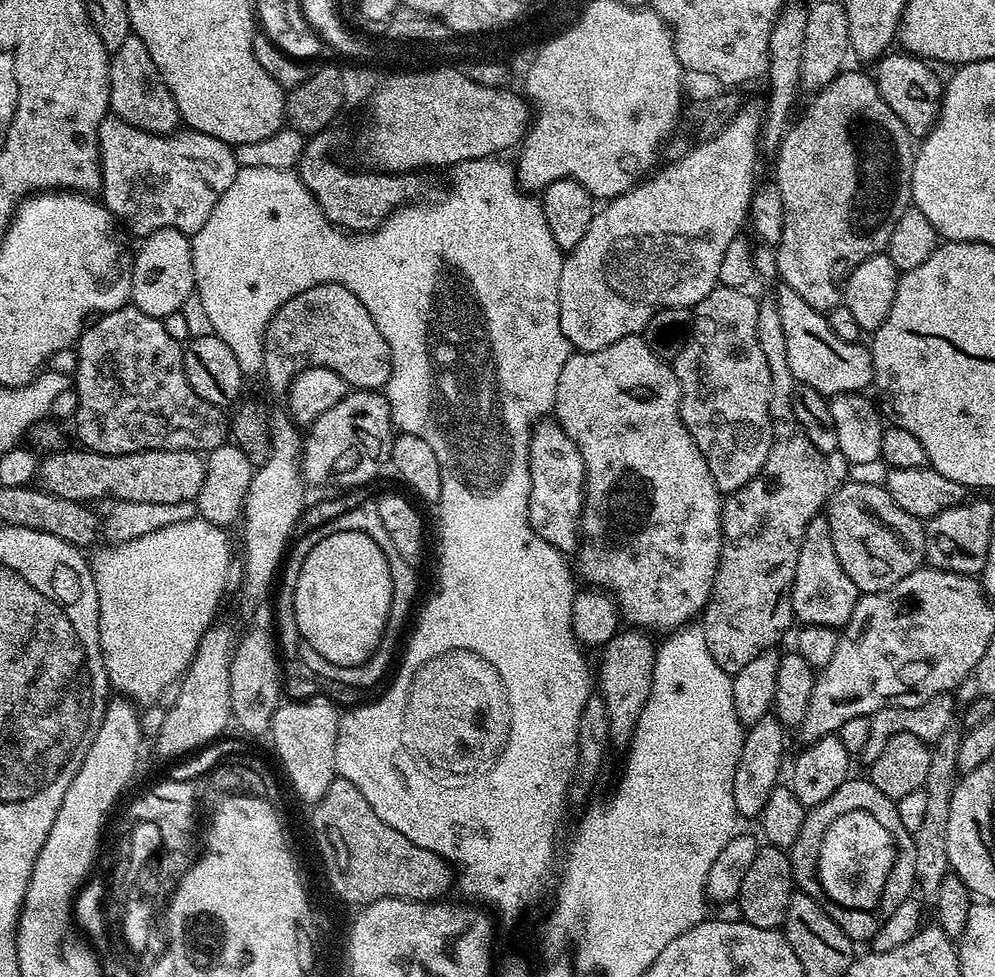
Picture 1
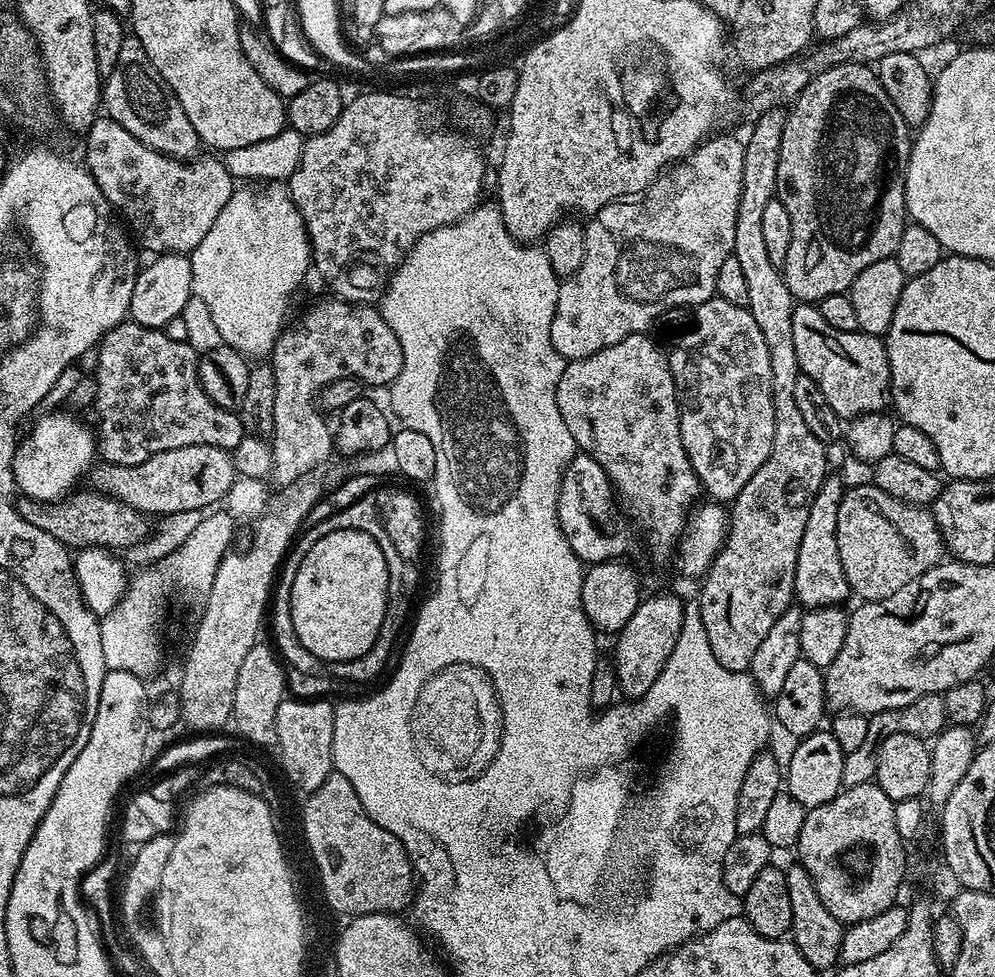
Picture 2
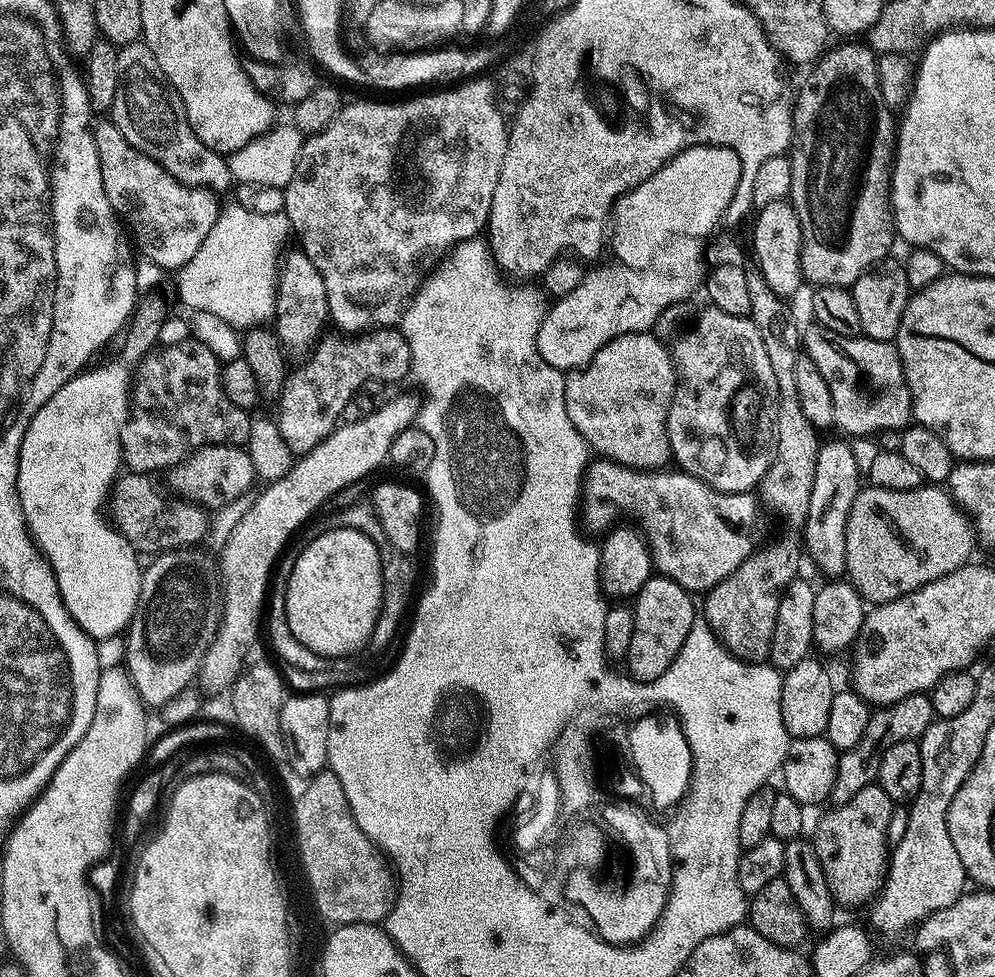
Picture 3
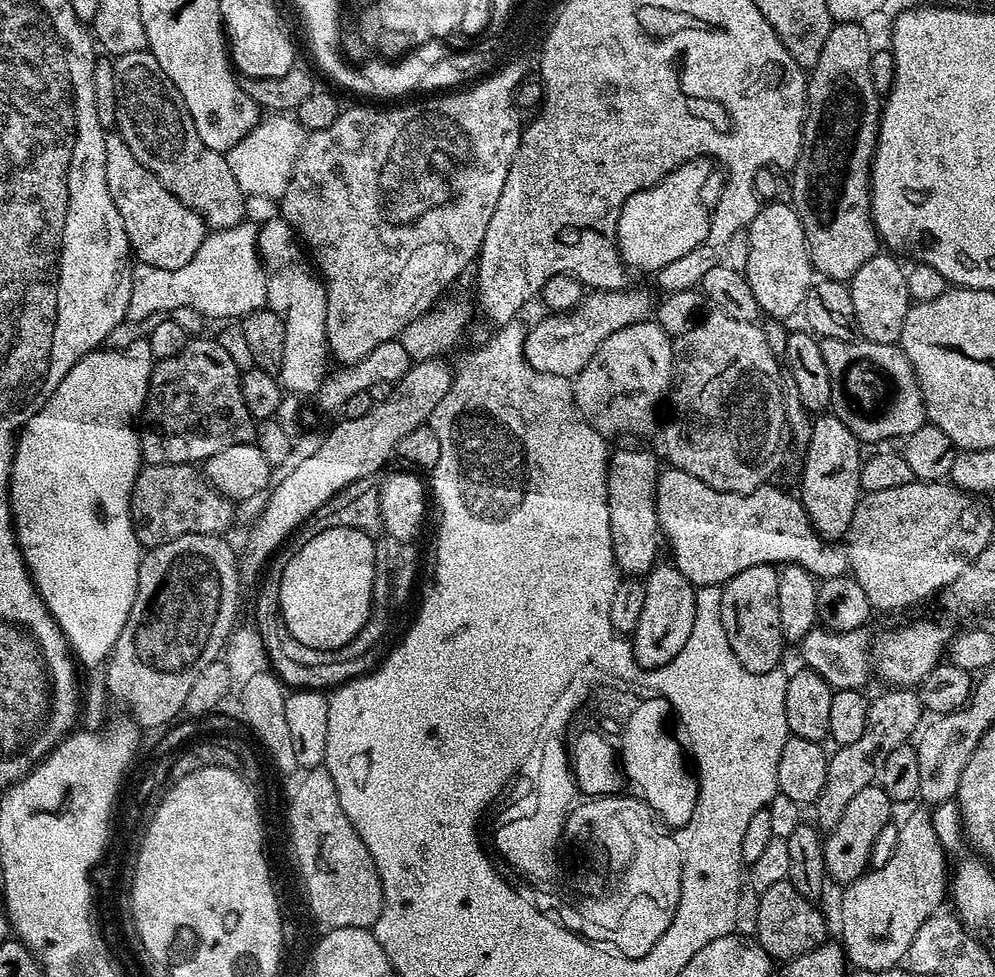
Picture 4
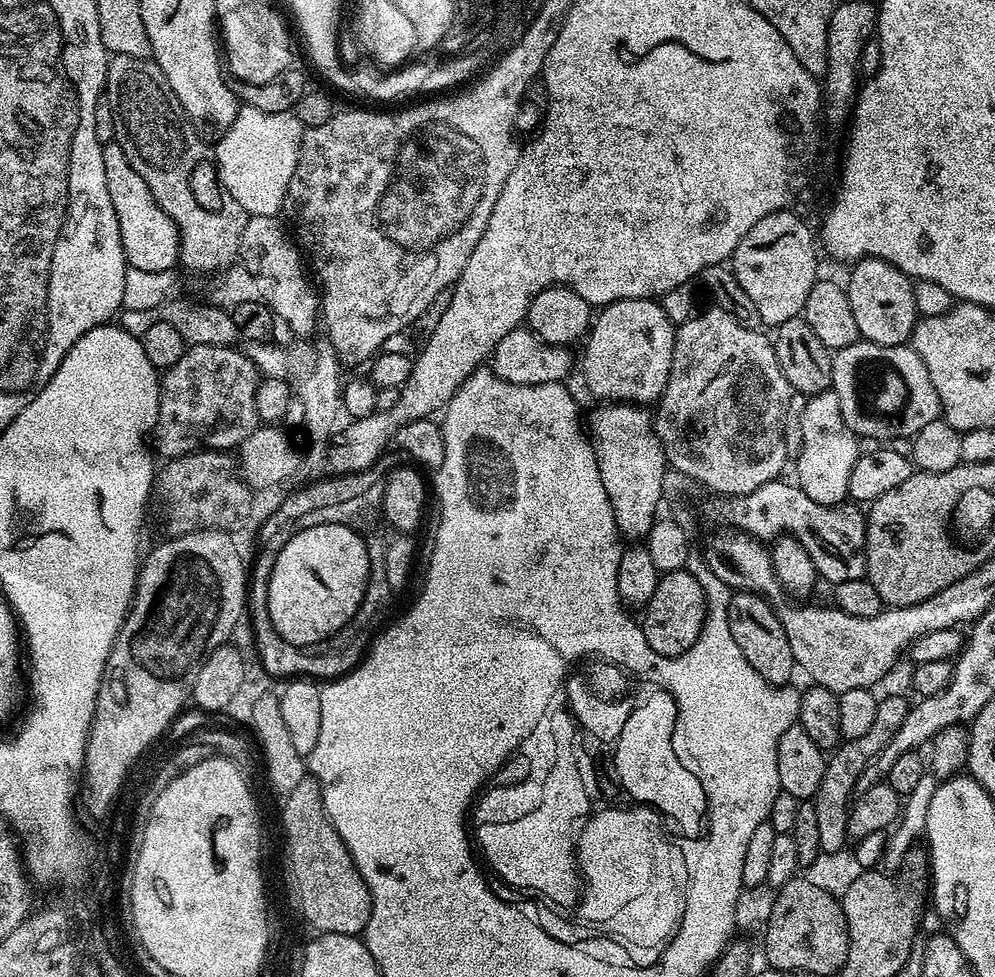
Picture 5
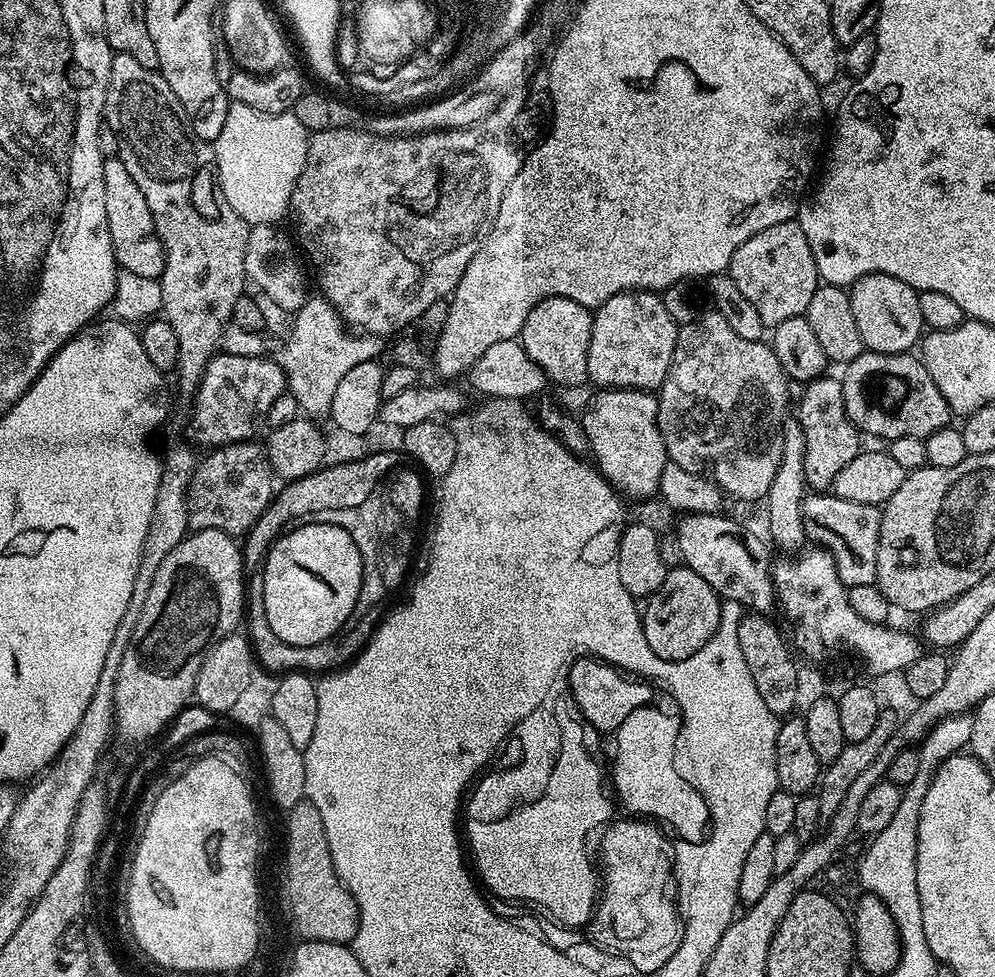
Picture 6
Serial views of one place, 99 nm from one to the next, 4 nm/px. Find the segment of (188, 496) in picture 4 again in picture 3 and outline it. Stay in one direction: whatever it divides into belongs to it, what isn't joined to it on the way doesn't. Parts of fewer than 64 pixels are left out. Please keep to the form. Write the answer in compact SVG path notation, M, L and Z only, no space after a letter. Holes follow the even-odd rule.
M129 471L127 473L128 476L124 476L125 474L117 475L115 484L112 485L107 497L106 497L106 512L110 517L110 523L116 531L121 532L126 538L126 542L130 542L133 548L136 549L137 553L145 554L144 552L148 552L147 554L159 554L161 552L175 552L178 548L192 548L193 546L199 545L196 544L199 540L203 541L208 534L208 526L210 523L210 516L205 509L201 508L200 505L191 503L186 500L182 500L177 498L175 495L167 494L168 496L163 496L162 493L156 489L156 484L151 475L141 474L139 472Z

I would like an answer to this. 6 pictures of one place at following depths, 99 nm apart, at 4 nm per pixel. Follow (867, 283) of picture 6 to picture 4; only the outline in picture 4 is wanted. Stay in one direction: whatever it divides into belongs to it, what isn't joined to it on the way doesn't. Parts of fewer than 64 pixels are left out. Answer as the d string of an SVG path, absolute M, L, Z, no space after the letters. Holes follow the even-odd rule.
M878 254L870 258L870 262L858 266L848 289L850 298L854 298L854 311L861 337L875 344L896 344L902 334L902 324L906 322L906 314L913 298L906 290L908 274L905 265L900 265L895 255L884 255Z

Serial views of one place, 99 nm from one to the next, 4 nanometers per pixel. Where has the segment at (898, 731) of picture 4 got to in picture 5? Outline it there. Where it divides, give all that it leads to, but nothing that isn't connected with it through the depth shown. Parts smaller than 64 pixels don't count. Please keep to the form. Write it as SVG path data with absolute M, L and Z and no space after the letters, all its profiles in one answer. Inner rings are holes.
M900 696L883 697L878 706L878 715L874 717L869 732L862 734L862 738L844 740L827 757L822 782L814 797L818 818L818 833L821 838L821 853L845 850L846 843L844 843L844 840L849 839L848 813L854 803L858 774L862 774L862 770L872 761L874 754L878 754L878 750L882 750L882 746L886 746L886 742L890 742L890 738L894 738L894 734L906 718L909 707L909 701L904 701Z

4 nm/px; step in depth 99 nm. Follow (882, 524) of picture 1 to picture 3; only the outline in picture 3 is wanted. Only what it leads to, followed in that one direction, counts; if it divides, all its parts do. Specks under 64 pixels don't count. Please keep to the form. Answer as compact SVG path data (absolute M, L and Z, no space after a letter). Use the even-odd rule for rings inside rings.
M940 486L914 490L861 487L850 506L844 533L847 579L872 606L910 594L973 559L974 533L970 522Z

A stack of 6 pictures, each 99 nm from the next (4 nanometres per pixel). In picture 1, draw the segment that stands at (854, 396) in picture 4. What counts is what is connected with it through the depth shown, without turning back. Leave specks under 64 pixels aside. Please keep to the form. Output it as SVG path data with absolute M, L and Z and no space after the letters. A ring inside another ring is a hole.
M780 286L774 293L774 299L782 314L782 330L786 333L786 362L790 366L790 374L794 374L797 384L814 386L826 397L845 395L847 392L863 393L872 384L872 353L863 343L842 342L834 330L830 330L827 315L814 310L794 290Z

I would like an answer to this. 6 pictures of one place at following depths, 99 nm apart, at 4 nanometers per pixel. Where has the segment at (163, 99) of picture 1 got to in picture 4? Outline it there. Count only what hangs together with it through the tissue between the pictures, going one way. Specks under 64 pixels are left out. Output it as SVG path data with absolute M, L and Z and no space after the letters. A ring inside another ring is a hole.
M147 50L134 54L122 54L114 60L114 78L116 79L116 126L115 131L130 146L130 154L142 162L150 174L154 174L188 208L193 208L204 217L207 227L212 230L232 228L245 219L244 203L246 197L238 182L234 182L234 174L230 174L227 159L221 153L210 150L198 138L198 130L194 130L194 118L190 118L190 110L186 110L186 102L182 102L182 94L170 82L166 70L158 66L158 58Z

